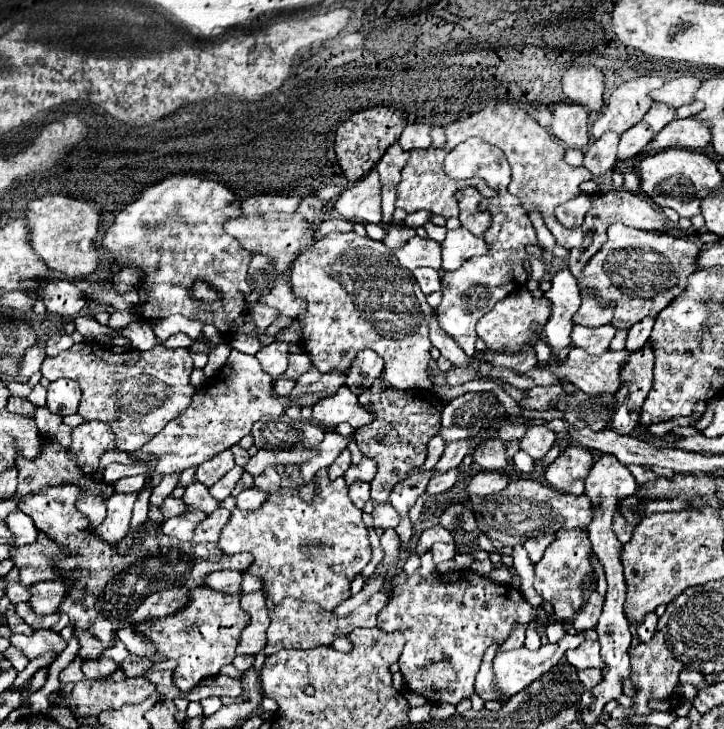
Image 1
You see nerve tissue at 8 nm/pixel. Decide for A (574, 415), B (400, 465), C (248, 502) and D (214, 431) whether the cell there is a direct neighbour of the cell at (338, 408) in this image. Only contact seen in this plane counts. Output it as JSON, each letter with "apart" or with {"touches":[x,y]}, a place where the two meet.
{"A":"apart","B":{"touches":[366,410]},"C":"apart","D":{"touches":[320,399]}}

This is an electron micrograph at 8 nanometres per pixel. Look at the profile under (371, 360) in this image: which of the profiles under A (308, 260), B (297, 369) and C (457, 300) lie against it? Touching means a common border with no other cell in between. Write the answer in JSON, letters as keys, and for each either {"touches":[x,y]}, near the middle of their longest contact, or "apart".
{"A":{"touches":[372,350]},"B":"apart","C":"apart"}

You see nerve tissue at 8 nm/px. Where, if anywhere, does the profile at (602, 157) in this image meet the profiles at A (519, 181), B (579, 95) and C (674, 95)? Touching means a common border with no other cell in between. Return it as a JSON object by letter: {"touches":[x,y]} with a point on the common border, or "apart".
{"A":{"touches":[588,170]},"B":"apart","C":"apart"}

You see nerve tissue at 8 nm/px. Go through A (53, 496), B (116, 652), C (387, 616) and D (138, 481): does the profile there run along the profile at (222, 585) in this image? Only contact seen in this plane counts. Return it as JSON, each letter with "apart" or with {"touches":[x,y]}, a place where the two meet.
{"A":{"touches":[221,570]},"B":"apart","C":"apart","D":"apart"}

